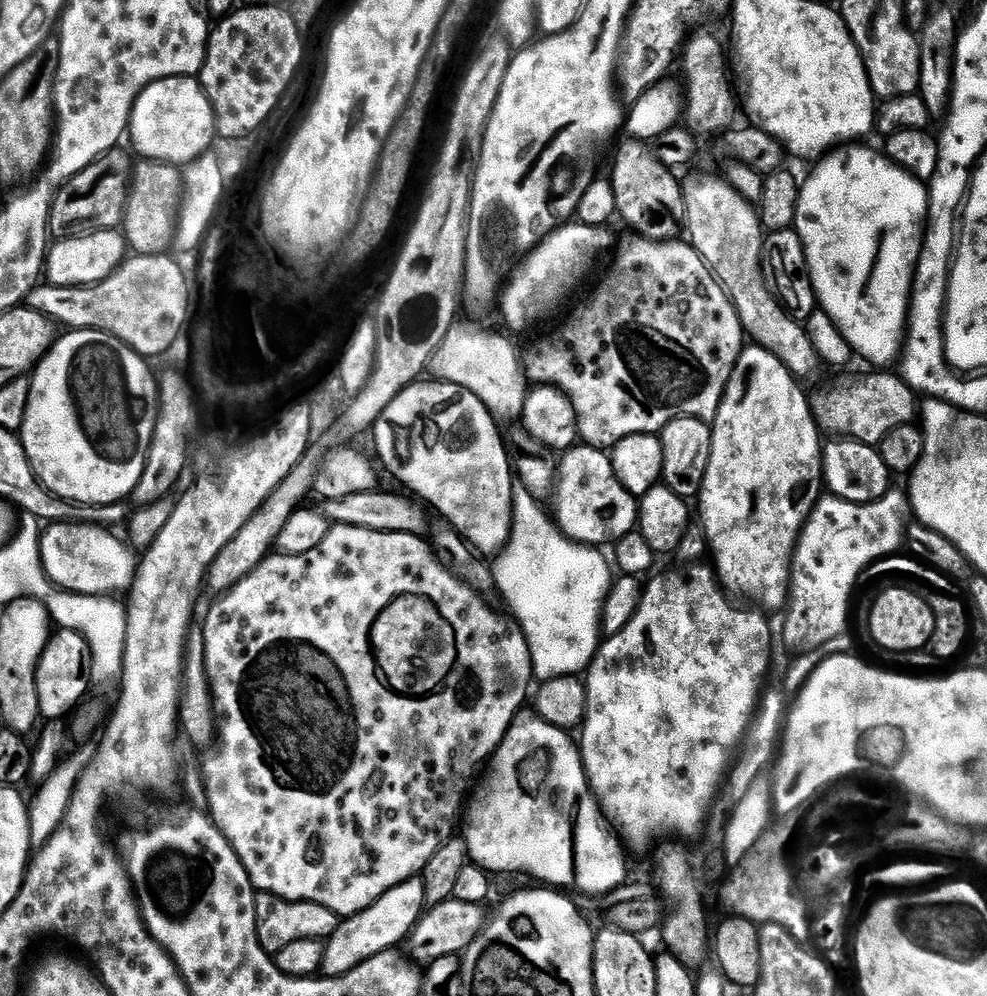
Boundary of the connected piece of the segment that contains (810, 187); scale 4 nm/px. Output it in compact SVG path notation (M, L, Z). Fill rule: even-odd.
M864 146L837 147L835 150L827 153L815 165L817 168L809 174L808 181L805 179L800 186L798 214L796 215L794 230L800 236L800 241L804 247L806 262L808 263L808 273L816 291L817 305L823 308L826 314L830 314L830 318L834 318L834 326L838 326L838 330L842 330L842 338L846 338L846 342L850 342L853 353L859 359L861 356L862 359L876 364L872 366L888 366L888 363L892 359L893 363L901 353L902 343L906 335L908 302L912 299L912 279L916 273L916 263L922 250L924 230L928 219L928 189L921 181L915 180L909 172L893 164L887 155L881 154L879 151L877 151L878 153L871 152L868 148L860 147Z

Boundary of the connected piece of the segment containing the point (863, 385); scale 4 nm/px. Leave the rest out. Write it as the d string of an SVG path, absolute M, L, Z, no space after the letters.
M888 370L873 372L876 372L873 376L864 376L853 384L832 388L825 396L811 399L812 415L825 433L833 432L831 435L836 438L851 438L863 444L879 446L890 430L906 426L917 419L918 396L912 387L899 375L891 376Z

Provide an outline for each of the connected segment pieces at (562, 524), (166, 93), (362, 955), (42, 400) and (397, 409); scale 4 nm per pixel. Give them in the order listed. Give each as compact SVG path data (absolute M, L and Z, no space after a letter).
M573 446L558 460L554 483L555 523L560 531L578 544L611 545L630 534L638 524L638 500L628 493L614 474L607 451L587 446Z
M171 76L165 80L155 80L146 90L142 90L136 98L130 119L130 140L141 152L144 160L158 160L161 164L187 166L196 160L203 152L213 147L212 140L217 139L216 119L206 98L203 86L194 76Z
M413 878L386 890L374 906L366 906L366 910L341 919L324 945L323 975L341 976L378 954L393 951L395 944L403 945L425 911L423 879Z
M82 328L65 331L53 343L51 350L44 355L44 359L36 365L30 376L24 427L20 429L18 435L20 441L24 443L24 449L28 460L32 463L32 469L36 472L36 477L52 495L60 496L63 500L72 500L75 504L119 504L127 501L135 493L138 482L142 478L142 470L146 466L148 451L152 445L158 407L158 380L154 372L152 376L148 364L149 361L145 357L139 356L133 348L126 346L108 332L96 332L92 328Z
M433 378L402 389L385 410L388 416L383 416L384 424L378 424L380 444L374 452L376 456L384 452L379 463L388 460L384 465L387 474L401 480L413 497L421 496L437 508L448 519L447 527L467 540L469 548L481 557L495 557L512 532L514 487L514 464L496 429L496 417L470 390Z

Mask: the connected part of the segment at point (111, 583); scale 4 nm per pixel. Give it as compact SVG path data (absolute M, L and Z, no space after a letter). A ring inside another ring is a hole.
M92 524L47 525L40 537L39 563L49 580L66 592L111 598L120 594L116 592L127 593L136 580L138 556L116 534L112 530L95 528Z

